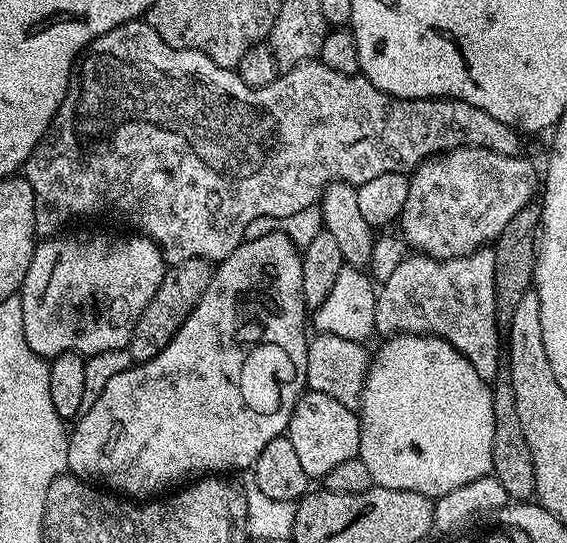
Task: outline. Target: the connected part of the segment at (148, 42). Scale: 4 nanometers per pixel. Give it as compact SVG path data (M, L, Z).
M140 18L137 20L130 20L125 22L121 26L117 26L113 30L109 30L105 34L101 34L97 37L93 43L87 45L83 49L74 69L71 78L71 84L67 88L65 98L61 102L61 106L57 110L57 114L53 118L53 122L49 126L49 130L43 136L43 139L39 141L39 145L33 150L33 154L29 154L29 158L24 162L21 169L22 175L29 182L29 186L33 186L33 194L35 195L35 234L39 238L50 238L60 231L59 228L62 224L67 224L70 220L75 220L78 216L99 216L102 212L120 212L129 223L132 224L132 229L138 230L142 235L148 236L149 239L156 244L159 249L163 252L164 261L168 265L180 264L183 260L189 258L201 258L202 260L209 260L212 262L218 262L229 254L233 254L233 250L237 250L237 246L243 243L245 237L248 235L247 227L250 226L254 220L263 220L266 216L284 216L284 218L290 218L296 216L298 212L308 211L312 206L311 203L318 201L323 195L323 189L328 184L336 183L336 181L344 184L354 184L360 186L363 183L369 182L370 179L378 178L381 174L389 174L390 172L402 173L404 169L411 170L416 166L423 163L425 160L431 159L436 154L442 154L444 152L450 152L452 148L488 148L493 150L497 154L509 154L510 156L516 155L520 151L519 148L519 136L520 133L516 129L510 128L505 122L499 122L497 118L493 118L493 114L485 114L485 110L481 110L477 106L469 106L469 102L461 102L460 100L448 100L446 98L440 98L437 100L402 100L396 96L390 96L385 94L381 90L377 90L377 86L373 86L371 80L366 80L361 74L358 76L346 76L345 74L337 74L337 70L329 70L329 66L318 62L308 62L305 64L299 64L295 68L288 68L280 76L275 79L269 86L261 86L260 88L254 88L253 86L245 86L245 82L241 82L238 71L230 68L222 68L217 66L217 62L213 62L205 54L200 52L194 52L188 48L174 48L169 46L162 38L155 33L149 25L147 25L146 19Z

